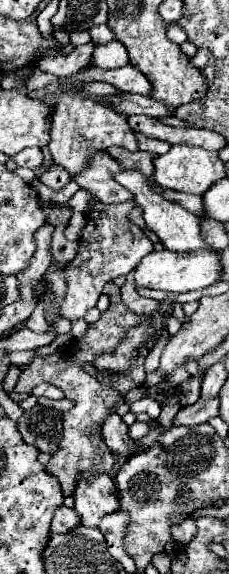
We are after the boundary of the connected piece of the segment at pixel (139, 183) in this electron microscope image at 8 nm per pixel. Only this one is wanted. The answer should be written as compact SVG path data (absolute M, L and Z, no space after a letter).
M124 169L122 173L116 175L116 181L120 181L120 185L124 185L132 195L136 205L140 205L144 209L144 221L148 225L148 229L152 229L160 241L164 243L166 249L170 251L196 251L196 249L204 249L204 241L200 241L200 221L202 217L196 217L192 213L188 213L186 209L182 209L176 203L166 201L160 193L154 191L152 181L144 179L144 175L134 173L134 169Z

